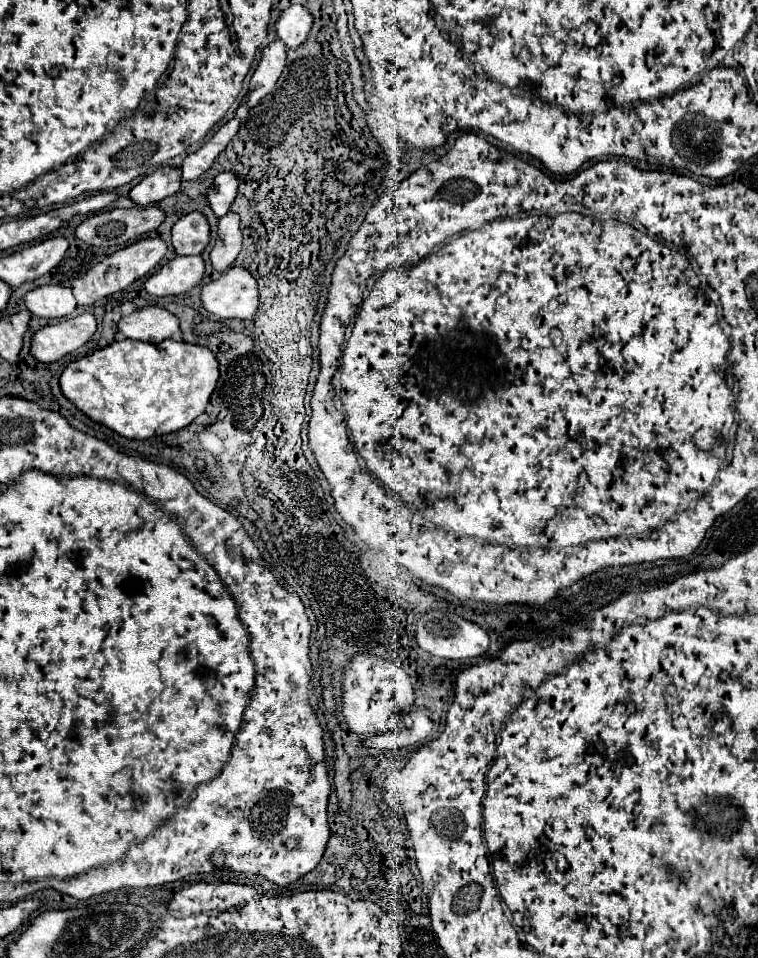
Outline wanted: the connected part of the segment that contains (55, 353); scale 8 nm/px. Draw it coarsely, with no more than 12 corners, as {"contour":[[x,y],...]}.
{"contour":[[83,313],[45,325],[31,355],[53,363],[87,343],[97,323]]}

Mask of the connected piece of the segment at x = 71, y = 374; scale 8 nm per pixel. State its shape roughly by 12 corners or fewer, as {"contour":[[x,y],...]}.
{"contour":[[115,341],[61,393],[127,439],[187,427],[219,379],[207,347]]}

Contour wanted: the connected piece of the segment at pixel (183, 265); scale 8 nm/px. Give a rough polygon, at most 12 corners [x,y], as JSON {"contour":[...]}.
{"contour":[[201,255],[175,257],[145,281],[155,297],[179,295],[205,275]]}

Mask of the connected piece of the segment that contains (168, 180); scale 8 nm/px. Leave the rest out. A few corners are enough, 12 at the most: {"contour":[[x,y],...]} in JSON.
{"contour":[[161,167],[129,191],[135,205],[157,203],[175,195],[181,171]]}

